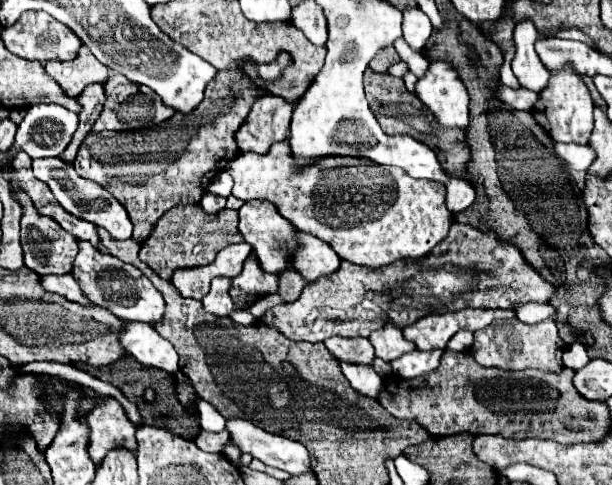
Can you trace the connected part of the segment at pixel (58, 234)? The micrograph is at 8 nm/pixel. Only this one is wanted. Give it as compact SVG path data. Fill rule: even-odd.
M17 195L21 207L23 207L23 219L21 219L21 245L23 245L23 253L25 253L25 265L39 273L39 275L63 275L63 273L71 273L73 269L73 259L77 257L79 245L77 239L73 239L73 235L65 233L61 229L61 225L49 217L43 217L37 213L37 209L33 209L31 201L27 195Z

